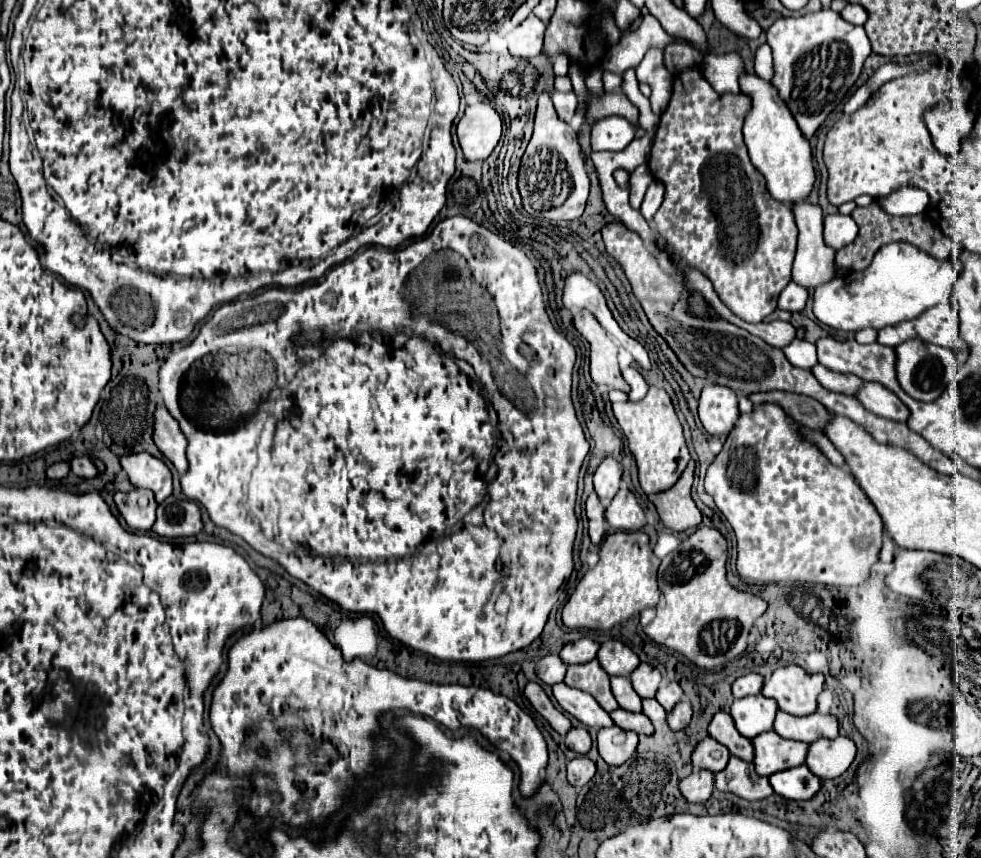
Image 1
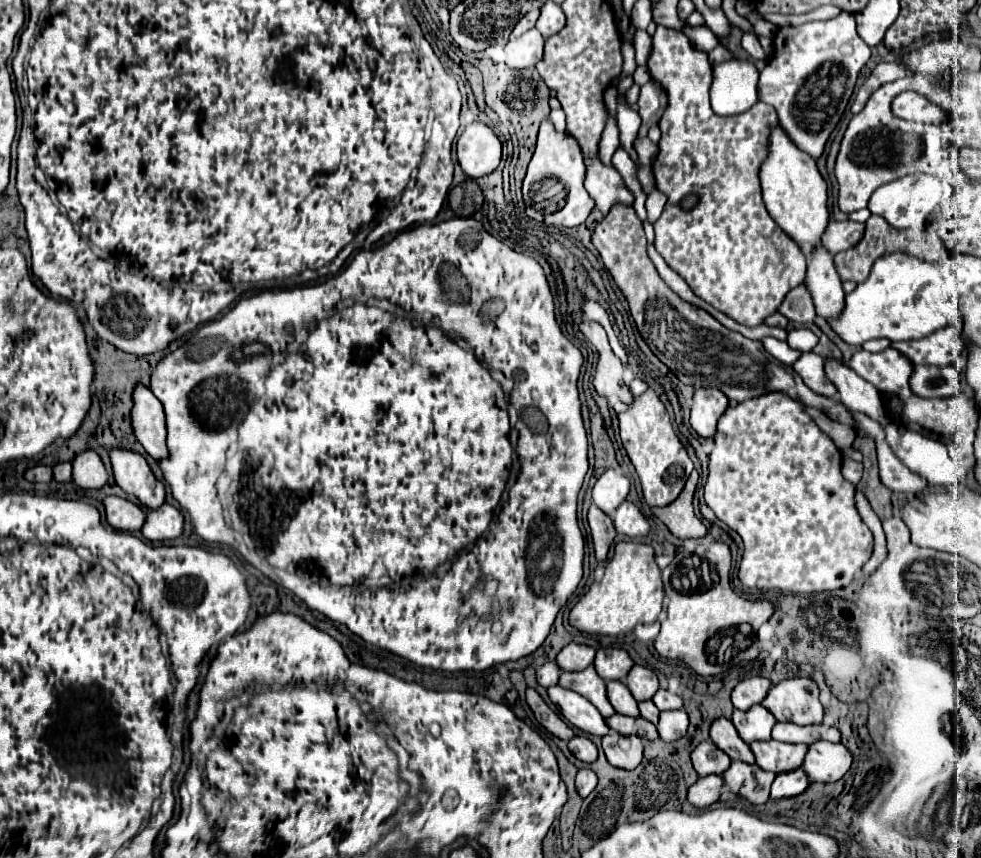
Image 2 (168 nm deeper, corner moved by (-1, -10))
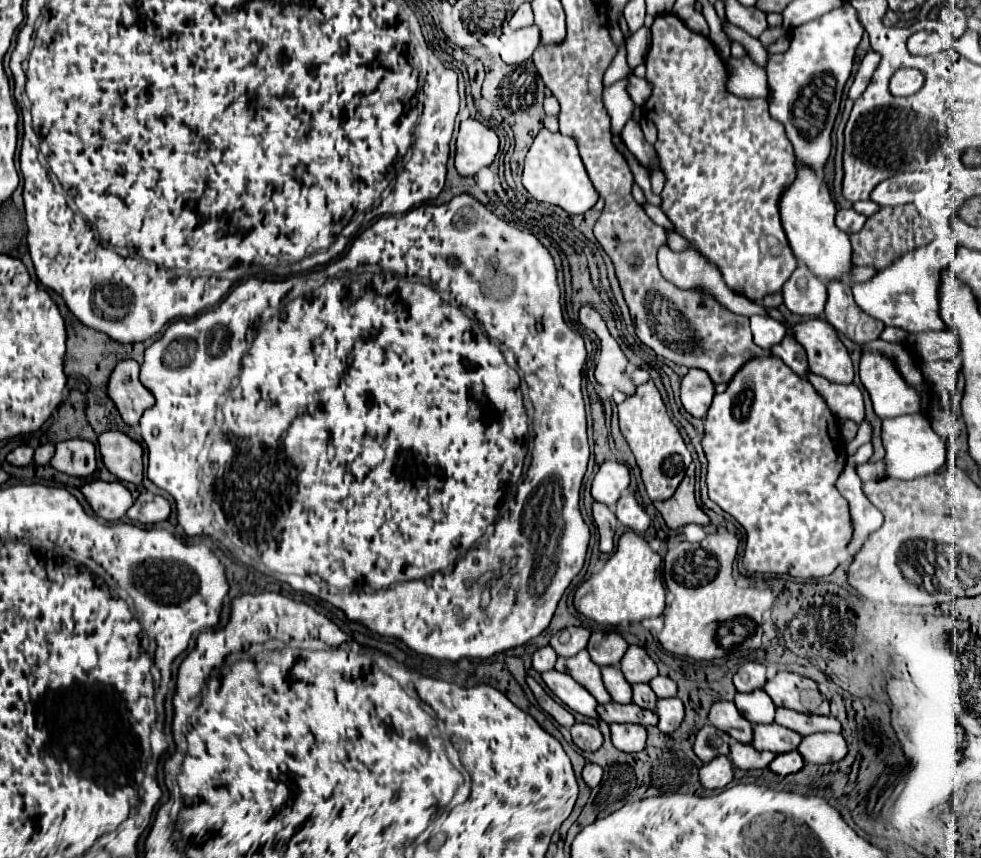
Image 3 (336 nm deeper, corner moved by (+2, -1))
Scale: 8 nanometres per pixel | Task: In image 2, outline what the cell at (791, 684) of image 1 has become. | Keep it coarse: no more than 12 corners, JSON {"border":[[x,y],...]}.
{"border":[[785,679],[763,699],[777,721],[823,721],[813,679]]}

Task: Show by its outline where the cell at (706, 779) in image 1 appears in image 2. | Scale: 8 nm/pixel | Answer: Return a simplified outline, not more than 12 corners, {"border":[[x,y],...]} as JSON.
{"border":[[719,775],[701,777],[689,787],[687,801],[711,807],[723,791]]}

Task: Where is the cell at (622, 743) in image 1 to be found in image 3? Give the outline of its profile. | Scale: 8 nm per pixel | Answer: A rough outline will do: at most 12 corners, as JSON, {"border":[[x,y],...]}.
{"border":[[612,724],[618,750],[630,754],[644,750],[646,728]]}

